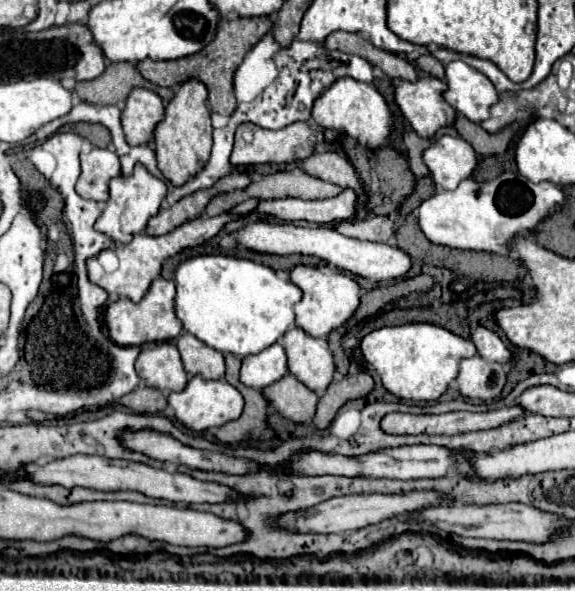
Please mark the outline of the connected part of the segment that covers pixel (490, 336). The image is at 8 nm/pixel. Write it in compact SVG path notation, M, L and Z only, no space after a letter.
M479 326L471 334L471 340L473 340L479 356L483 356L485 360L493 360L499 364L509 364L513 360L513 352L509 350L509 344L495 330Z

